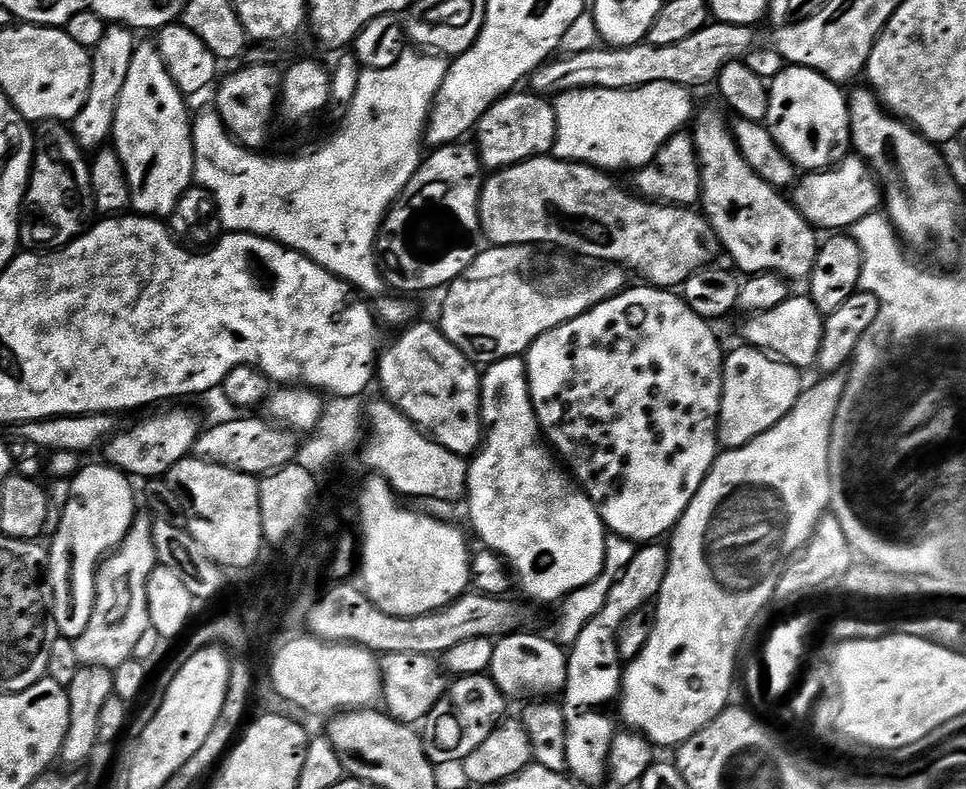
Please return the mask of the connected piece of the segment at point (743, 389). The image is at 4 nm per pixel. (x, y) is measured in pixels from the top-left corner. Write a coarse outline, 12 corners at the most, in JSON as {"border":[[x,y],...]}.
{"border":[[759,348],[724,358],[718,444],[786,418],[801,369]]}

